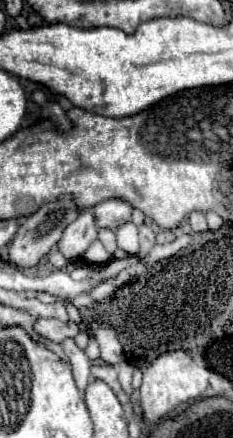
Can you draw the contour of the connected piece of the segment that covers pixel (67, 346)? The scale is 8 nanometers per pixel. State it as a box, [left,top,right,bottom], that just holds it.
[62,339,90,393]

